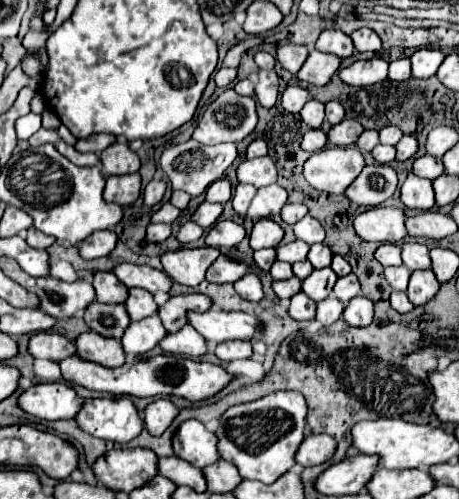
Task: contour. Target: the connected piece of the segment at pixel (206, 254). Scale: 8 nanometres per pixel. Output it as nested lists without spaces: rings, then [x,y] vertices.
[[[214,247],[178,249],[162,255],[162,267],[176,283],[198,285],[218,255],[220,251]]]

